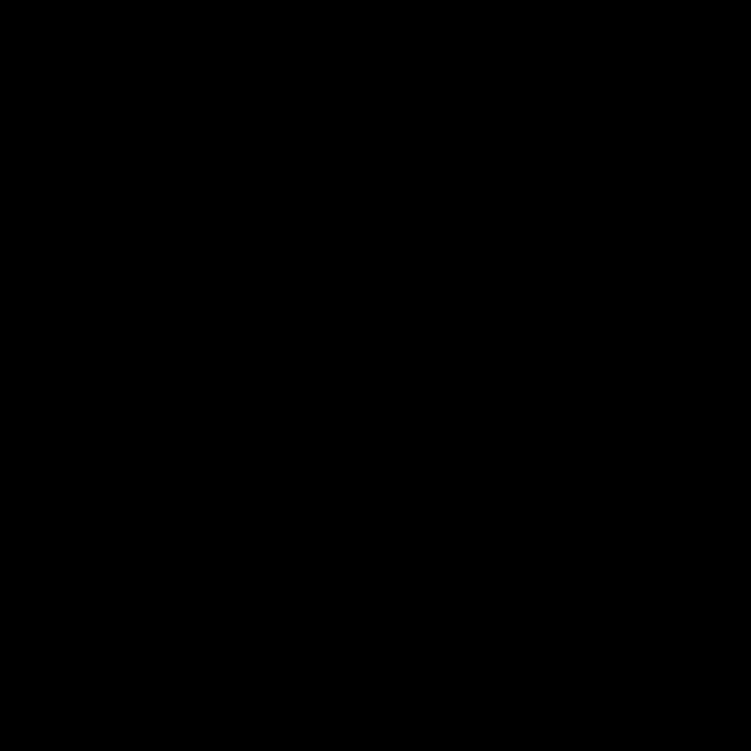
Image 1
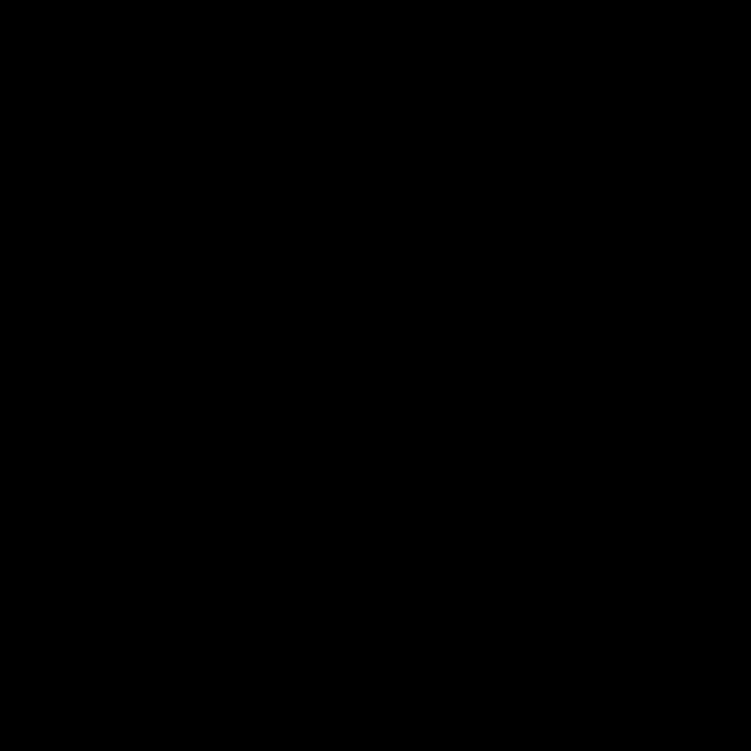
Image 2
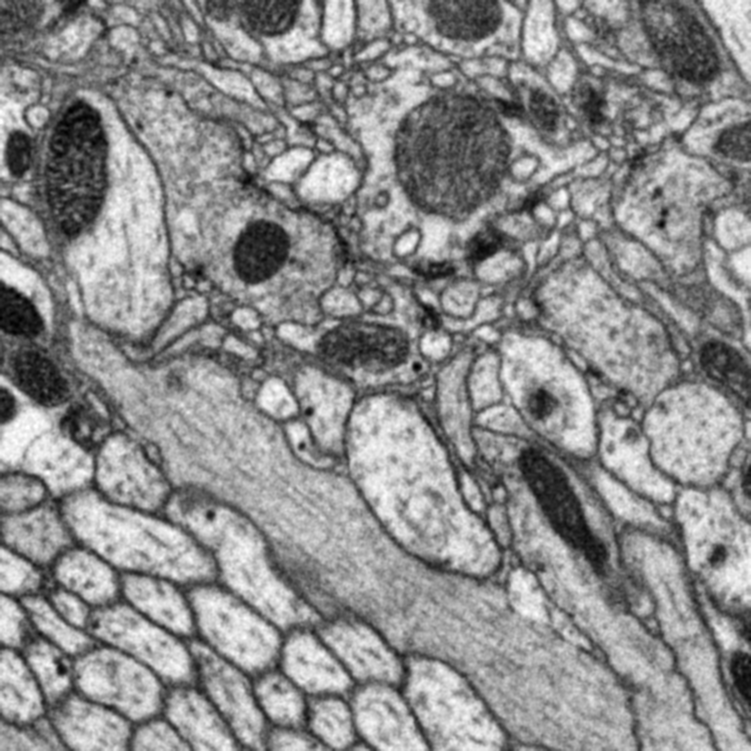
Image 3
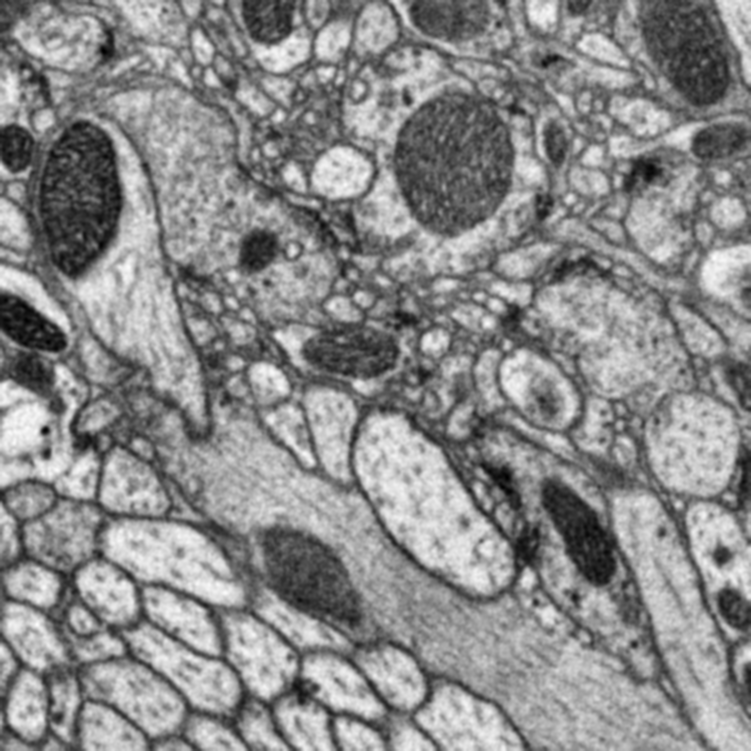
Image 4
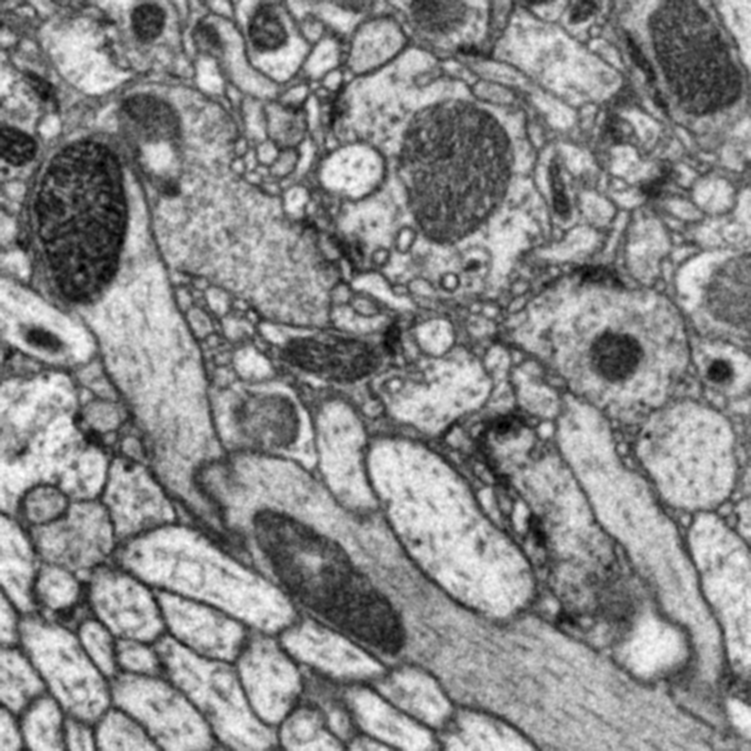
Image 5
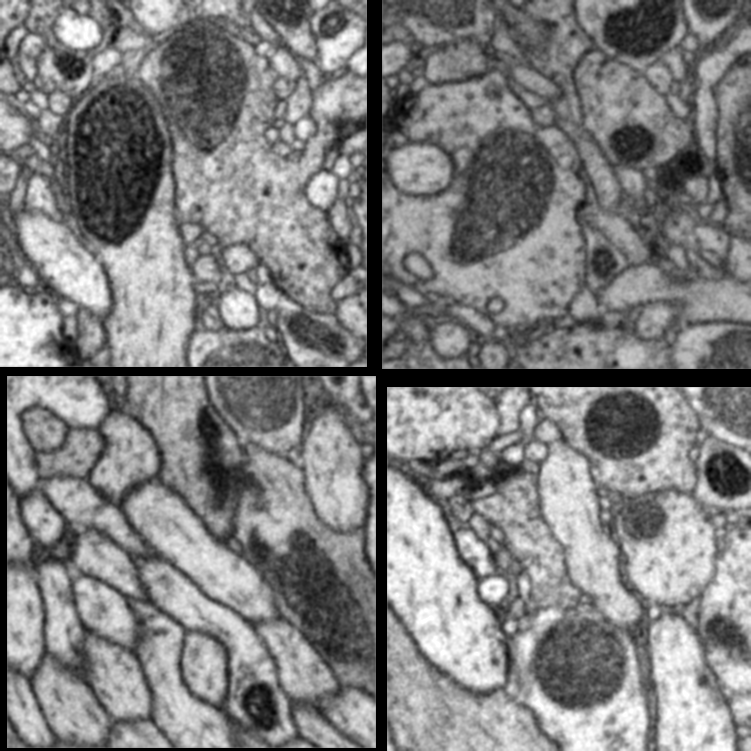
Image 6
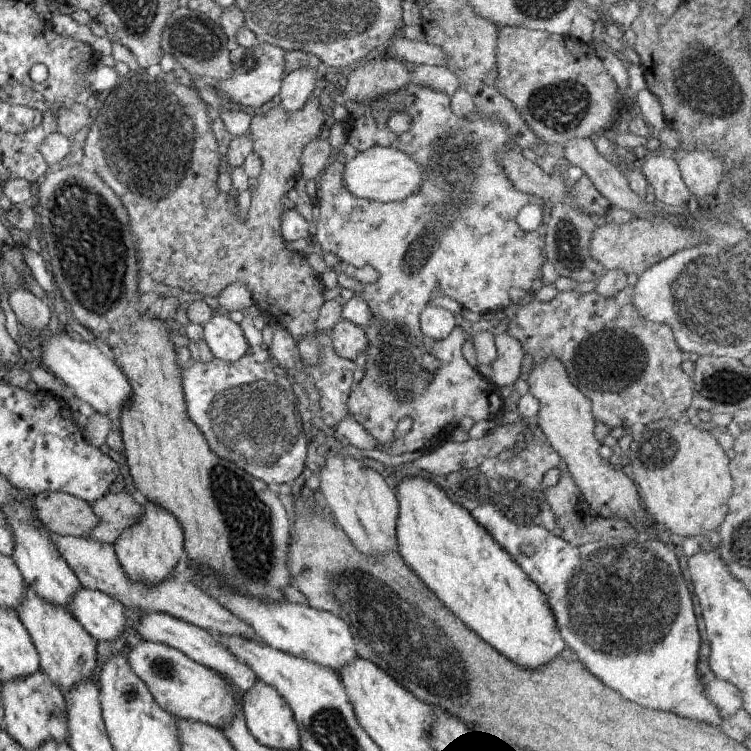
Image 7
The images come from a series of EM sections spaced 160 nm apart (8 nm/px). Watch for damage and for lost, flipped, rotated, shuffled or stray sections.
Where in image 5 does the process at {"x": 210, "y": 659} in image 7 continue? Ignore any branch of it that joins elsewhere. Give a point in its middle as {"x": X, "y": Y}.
{"x": 122, "y": 604}

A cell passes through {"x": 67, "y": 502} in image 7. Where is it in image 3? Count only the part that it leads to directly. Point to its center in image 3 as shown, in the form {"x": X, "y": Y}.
{"x": 15, "y": 494}

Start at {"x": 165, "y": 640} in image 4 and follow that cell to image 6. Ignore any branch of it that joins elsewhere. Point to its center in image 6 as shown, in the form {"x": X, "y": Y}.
{"x": 203, "y": 733}

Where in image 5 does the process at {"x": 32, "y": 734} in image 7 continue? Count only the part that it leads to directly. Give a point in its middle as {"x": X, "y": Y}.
{"x": 11, "y": 679}

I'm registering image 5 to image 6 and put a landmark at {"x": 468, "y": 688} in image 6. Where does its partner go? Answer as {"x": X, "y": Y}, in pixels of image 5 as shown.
{"x": 525, "y": 650}

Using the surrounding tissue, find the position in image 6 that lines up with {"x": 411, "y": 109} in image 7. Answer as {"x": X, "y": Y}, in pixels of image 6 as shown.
{"x": 478, "y": 118}

